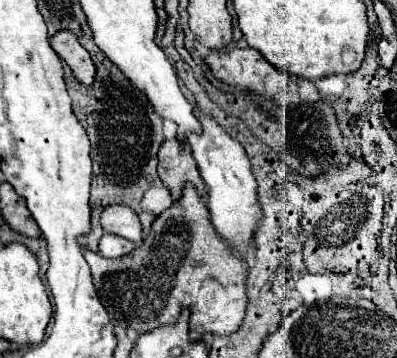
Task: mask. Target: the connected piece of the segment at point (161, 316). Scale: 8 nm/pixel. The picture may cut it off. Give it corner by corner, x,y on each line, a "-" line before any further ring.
186,183
182,191
182,199
174,201
170,209
166,209
158,221
152,223
152,229
148,237
142,241
140,247
136,247
130,257
120,257
120,259
106,259
98,253
92,253
88,247
82,251
84,259
90,265
90,271
94,275
94,287
98,293
98,299
110,313
110,317
118,321
124,321
128,327
140,331
150,331
150,327
158,327
162,323
174,323
178,319
182,307
190,307
190,337
192,341
202,339
206,331
210,333
234,333
244,315
246,315
246,305
248,305
248,269
246,261
232,251
232,247
220,237
220,233
214,229
210,221
210,211
194,185

